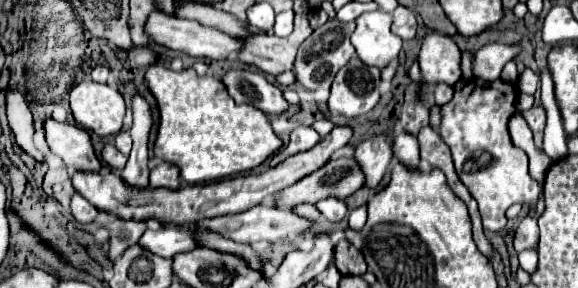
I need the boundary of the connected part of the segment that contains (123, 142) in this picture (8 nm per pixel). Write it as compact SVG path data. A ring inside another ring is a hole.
M120 130L120 132L116 134L116 138L114 138L114 144L116 144L116 148L118 148L122 154L128 156L130 148L132 148L132 138L130 138L129 131Z

